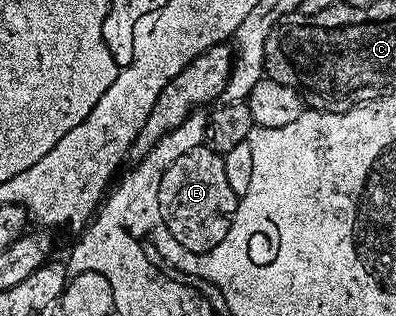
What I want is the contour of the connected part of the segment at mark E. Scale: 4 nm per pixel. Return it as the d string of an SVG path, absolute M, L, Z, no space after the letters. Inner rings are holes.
M206 145L189 149L189 153L184 153L177 161L173 161L173 165L169 165L169 169L165 169L165 173L157 180L157 198L161 221L166 225L167 231L173 233L184 250L195 257L214 252L215 247L221 245L225 233L229 233L240 200L240 196L235 195L229 185L223 155Z

